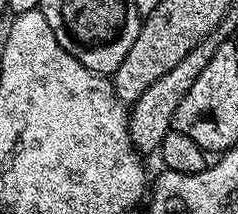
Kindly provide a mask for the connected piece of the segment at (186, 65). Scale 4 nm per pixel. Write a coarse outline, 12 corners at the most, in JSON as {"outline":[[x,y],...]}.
{"outline":[[202,40],[130,105],[140,153],[158,153],[175,111],[220,42]]}

